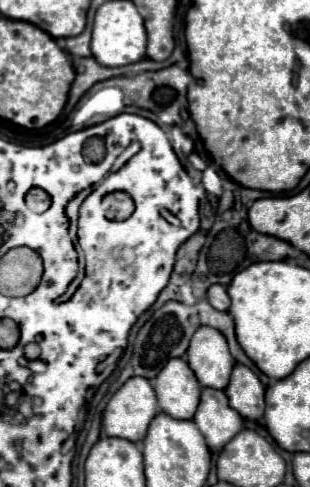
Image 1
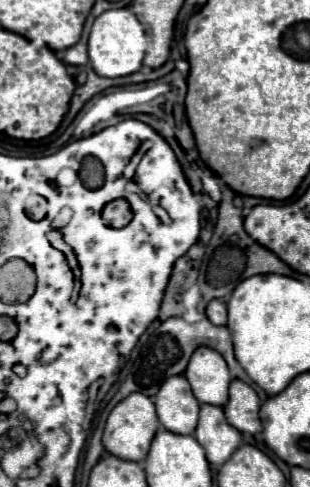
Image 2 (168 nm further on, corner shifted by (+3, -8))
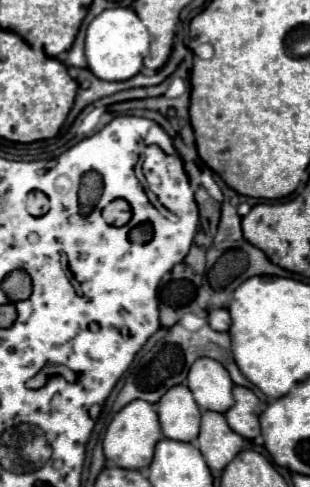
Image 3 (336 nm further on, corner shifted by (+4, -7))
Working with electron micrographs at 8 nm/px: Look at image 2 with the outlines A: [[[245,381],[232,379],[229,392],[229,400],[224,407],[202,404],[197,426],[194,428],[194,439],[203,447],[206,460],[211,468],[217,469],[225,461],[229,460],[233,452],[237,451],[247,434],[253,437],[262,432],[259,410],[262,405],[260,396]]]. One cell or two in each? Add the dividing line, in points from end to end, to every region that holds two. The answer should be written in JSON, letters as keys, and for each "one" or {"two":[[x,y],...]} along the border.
{"A":{"two":[[223,407],[222,410],[225,418],[244,436]]}}

